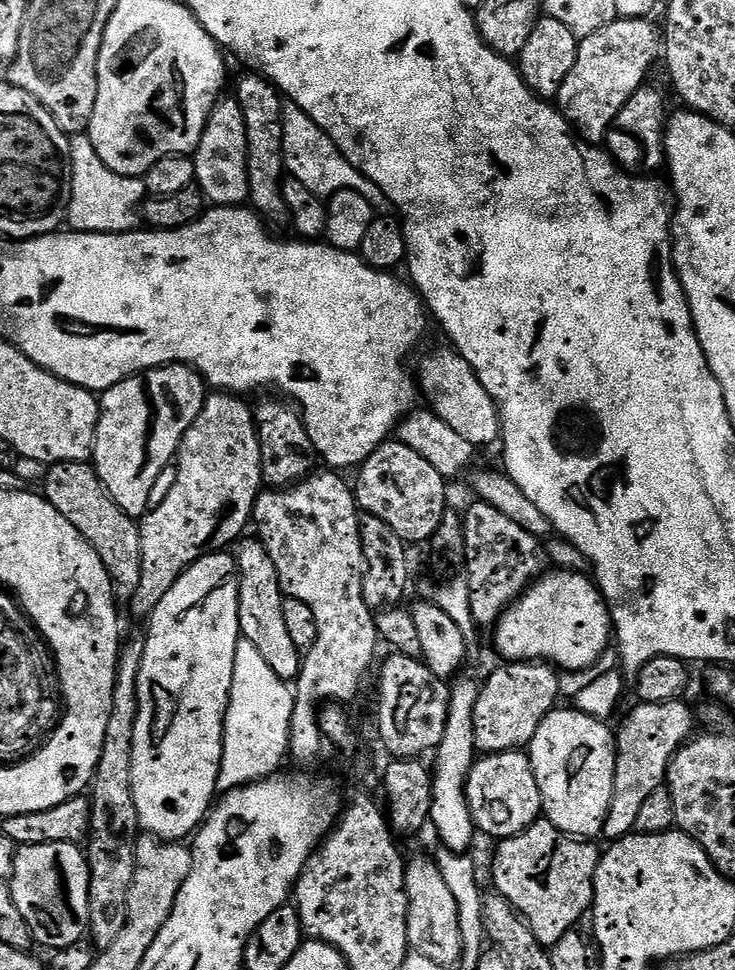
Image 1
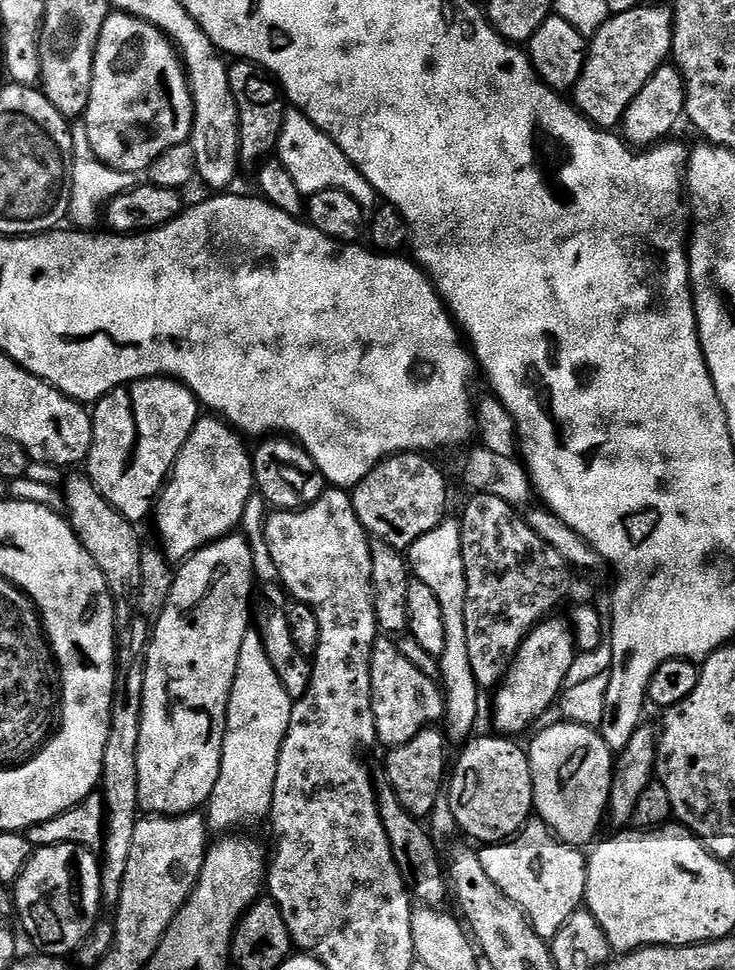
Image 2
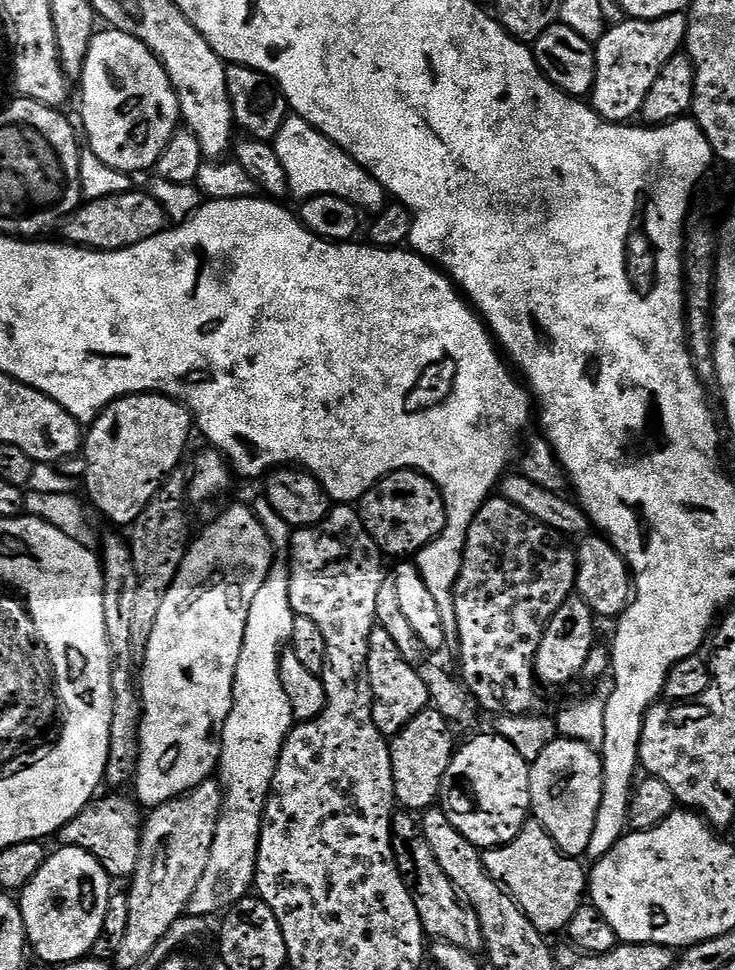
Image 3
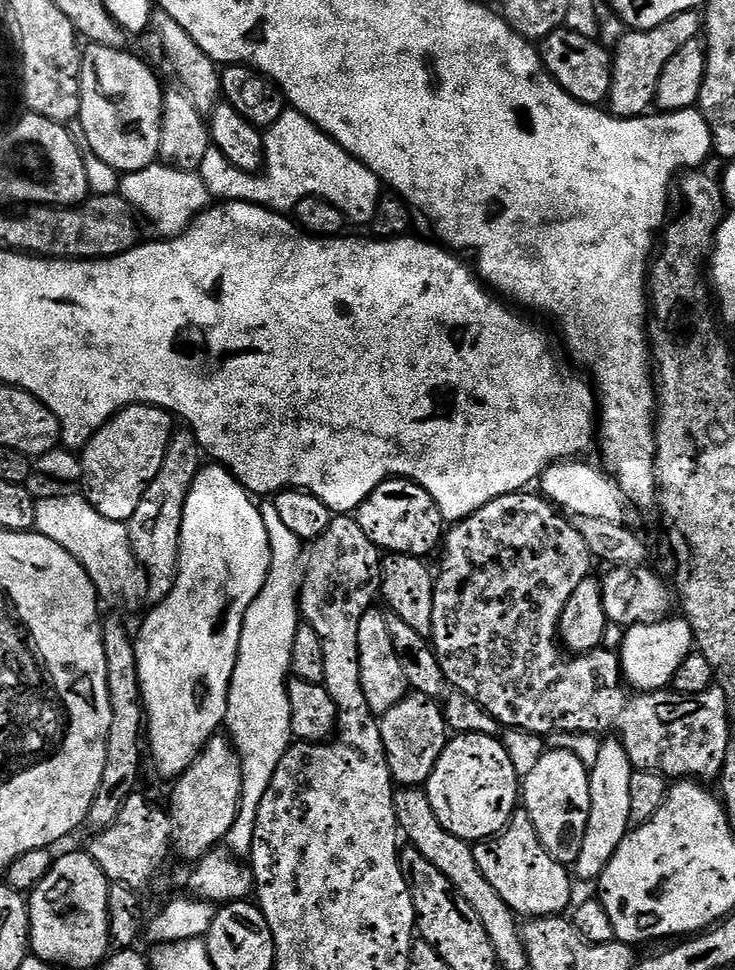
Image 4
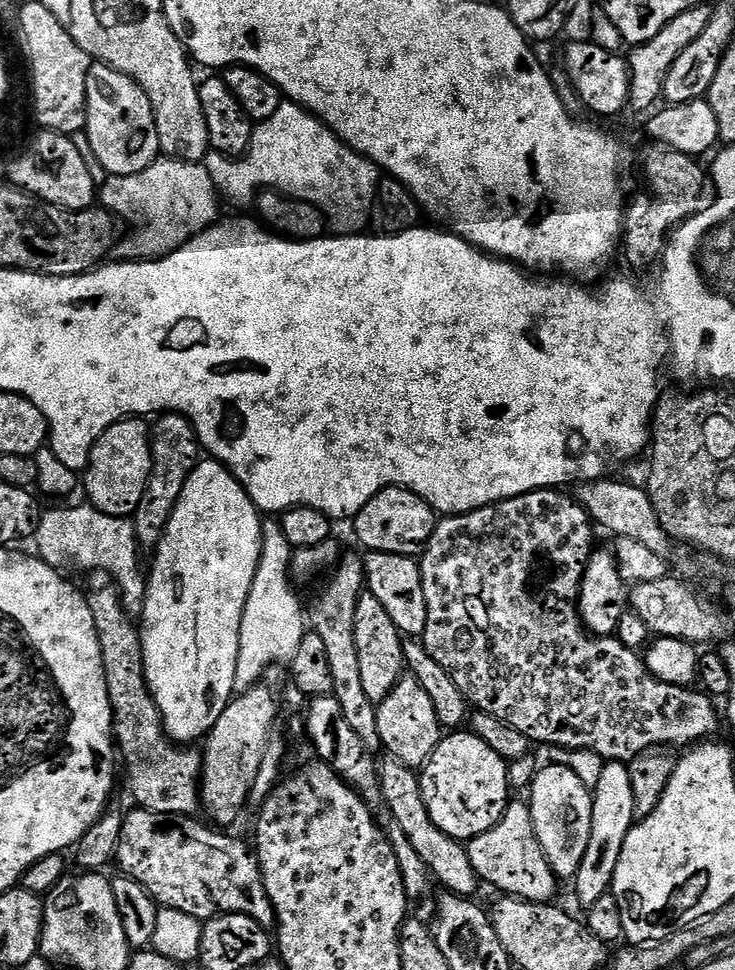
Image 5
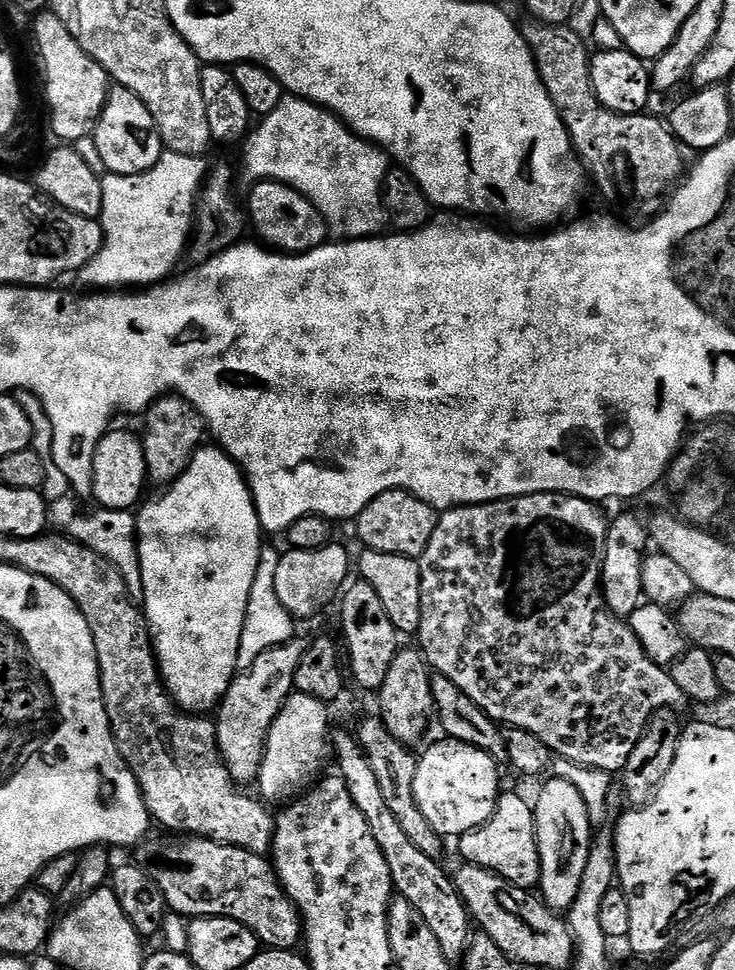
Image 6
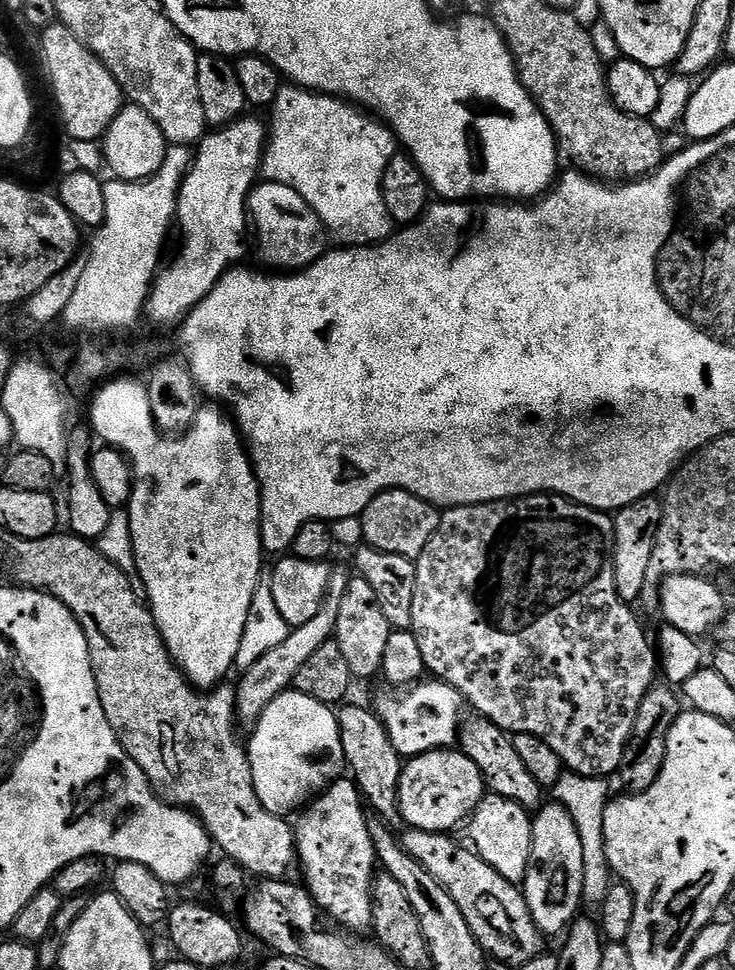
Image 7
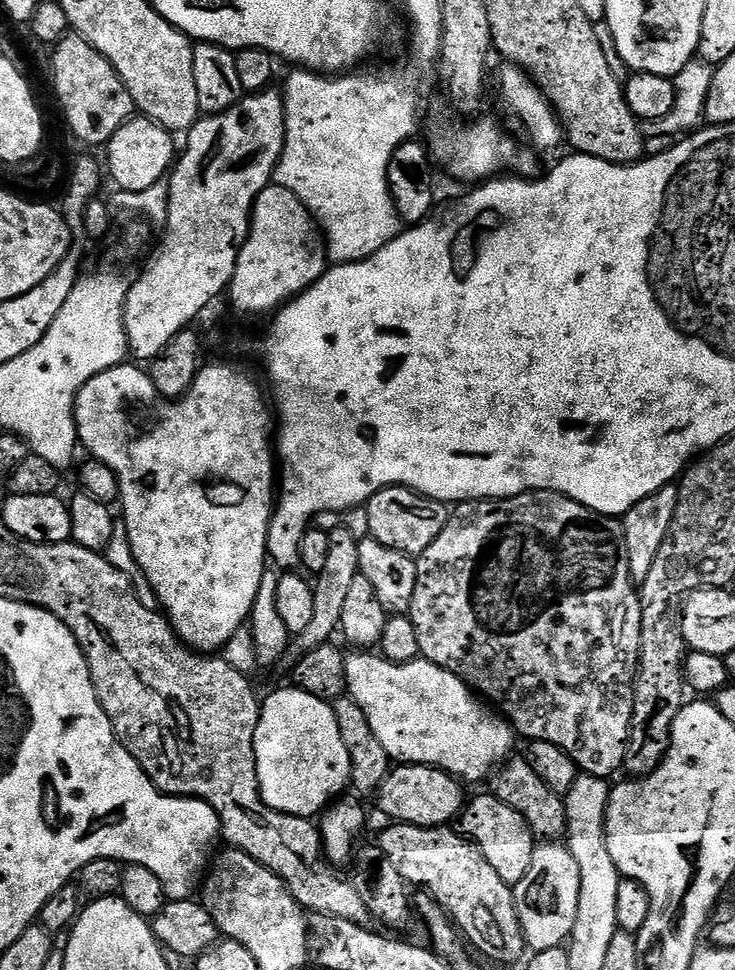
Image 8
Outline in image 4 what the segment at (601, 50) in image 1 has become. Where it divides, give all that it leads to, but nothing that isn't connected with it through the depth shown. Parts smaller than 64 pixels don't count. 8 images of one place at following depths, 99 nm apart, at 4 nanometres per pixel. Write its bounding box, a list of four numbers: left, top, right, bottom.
[607,10,702,118]

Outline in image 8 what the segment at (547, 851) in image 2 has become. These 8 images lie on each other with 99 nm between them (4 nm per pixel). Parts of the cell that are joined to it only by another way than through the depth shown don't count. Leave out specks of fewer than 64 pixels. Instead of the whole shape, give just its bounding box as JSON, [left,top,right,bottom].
[454,794,538,886]

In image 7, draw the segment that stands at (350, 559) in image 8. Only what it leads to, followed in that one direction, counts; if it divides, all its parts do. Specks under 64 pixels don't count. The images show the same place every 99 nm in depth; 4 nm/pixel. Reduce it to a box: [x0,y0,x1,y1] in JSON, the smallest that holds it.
[235,566,350,726]

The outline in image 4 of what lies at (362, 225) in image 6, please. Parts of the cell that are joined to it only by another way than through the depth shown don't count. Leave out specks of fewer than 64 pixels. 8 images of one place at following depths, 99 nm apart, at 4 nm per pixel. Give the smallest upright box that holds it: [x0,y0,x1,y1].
[198,110,382,226]

